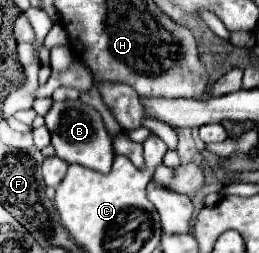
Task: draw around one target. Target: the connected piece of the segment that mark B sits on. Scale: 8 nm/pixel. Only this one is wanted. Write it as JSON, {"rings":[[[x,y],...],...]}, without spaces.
{"rings":[[[81,100],[75,102],[55,102],[53,108],[45,116],[45,126],[51,132],[51,144],[57,156],[69,164],[81,164],[91,170],[107,174],[113,164],[113,146],[111,136],[107,134],[101,116]]]}

